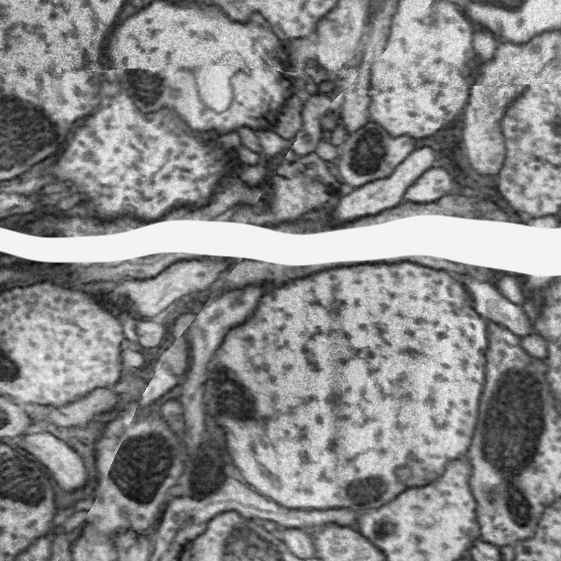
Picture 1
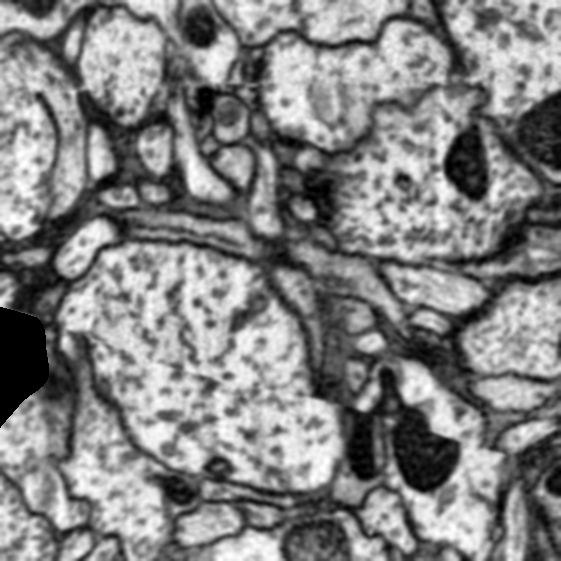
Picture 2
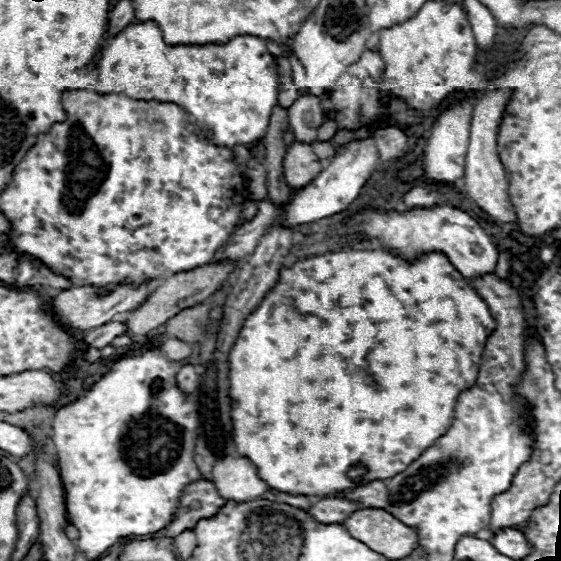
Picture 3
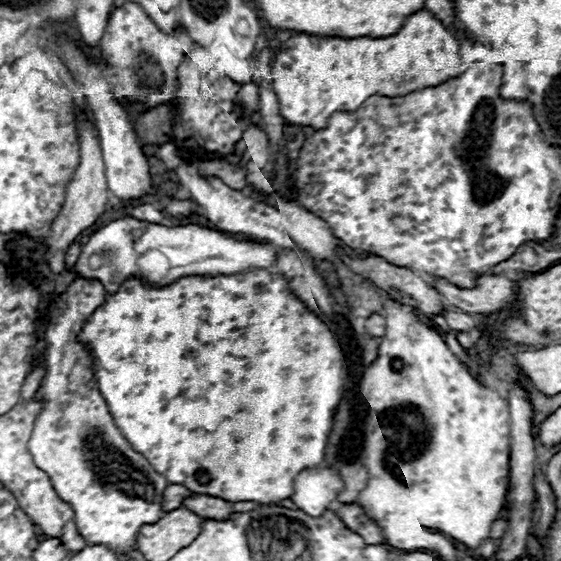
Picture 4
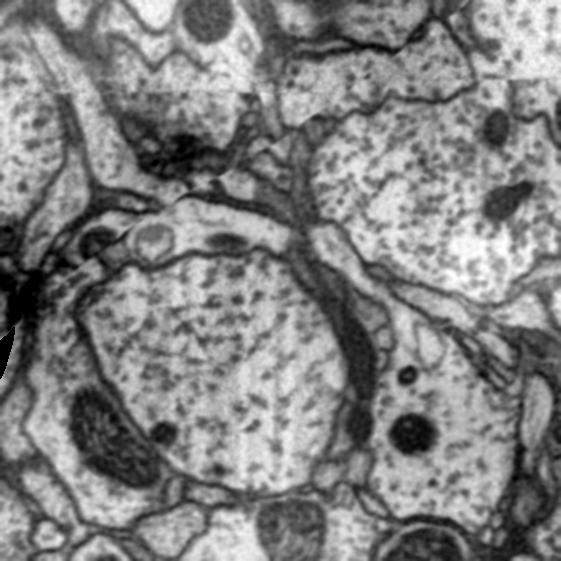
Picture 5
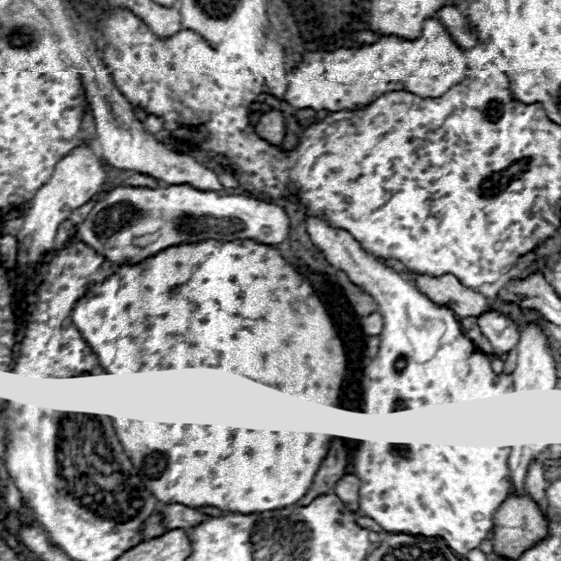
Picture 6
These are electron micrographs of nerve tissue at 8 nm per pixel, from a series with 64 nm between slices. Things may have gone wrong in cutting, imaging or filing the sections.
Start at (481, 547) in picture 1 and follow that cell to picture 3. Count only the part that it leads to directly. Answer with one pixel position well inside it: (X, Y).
(508, 542)

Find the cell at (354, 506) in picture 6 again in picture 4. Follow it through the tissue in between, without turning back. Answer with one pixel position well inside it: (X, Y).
(354, 478)

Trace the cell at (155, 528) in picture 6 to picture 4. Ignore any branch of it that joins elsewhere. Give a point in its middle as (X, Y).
(174, 494)

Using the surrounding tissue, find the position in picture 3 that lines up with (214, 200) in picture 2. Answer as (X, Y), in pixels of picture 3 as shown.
(322, 209)

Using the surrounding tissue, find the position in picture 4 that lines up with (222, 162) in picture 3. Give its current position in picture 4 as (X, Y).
(327, 151)

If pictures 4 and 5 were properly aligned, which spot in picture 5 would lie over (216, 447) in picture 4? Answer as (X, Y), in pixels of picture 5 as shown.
(225, 436)

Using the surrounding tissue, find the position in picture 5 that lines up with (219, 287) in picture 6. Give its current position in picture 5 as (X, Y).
(225, 307)

